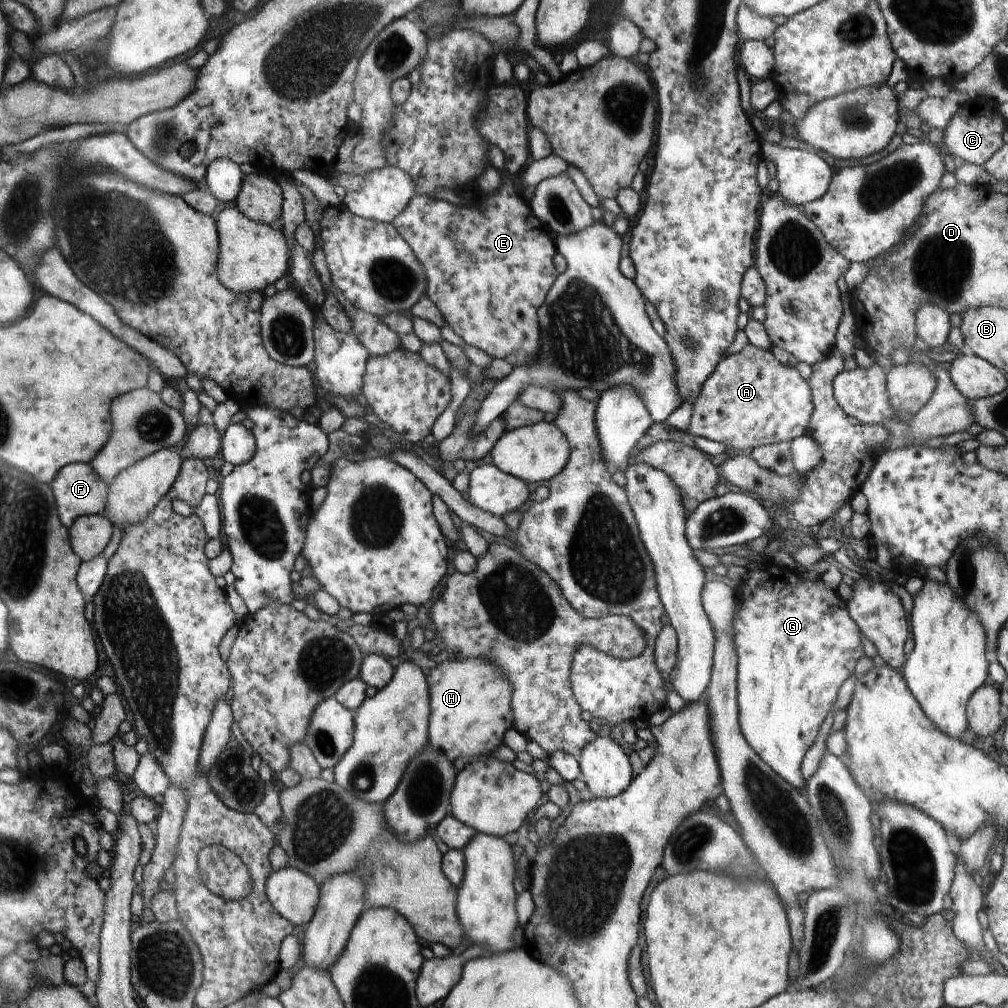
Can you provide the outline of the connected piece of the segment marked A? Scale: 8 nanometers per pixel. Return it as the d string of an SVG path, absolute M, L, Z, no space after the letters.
M746 344L738 354L725 356L706 378L685 432L742 452L776 442L788 442L807 433L814 408L808 380L798 370L781 364L771 350Z

